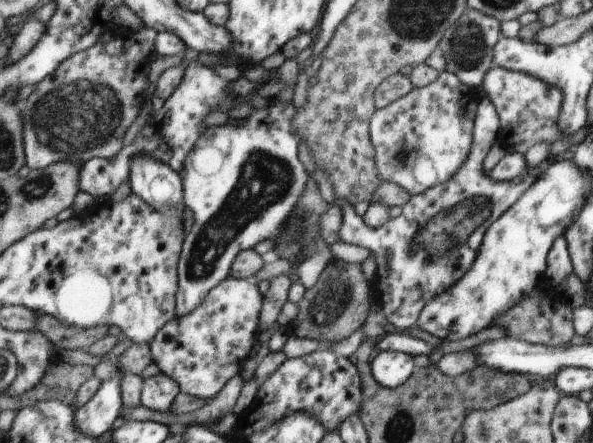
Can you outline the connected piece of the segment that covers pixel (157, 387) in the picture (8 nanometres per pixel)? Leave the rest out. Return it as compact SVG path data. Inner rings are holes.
M160 372L144 381L140 401L153 411L168 412L179 393L181 389L177 381Z

